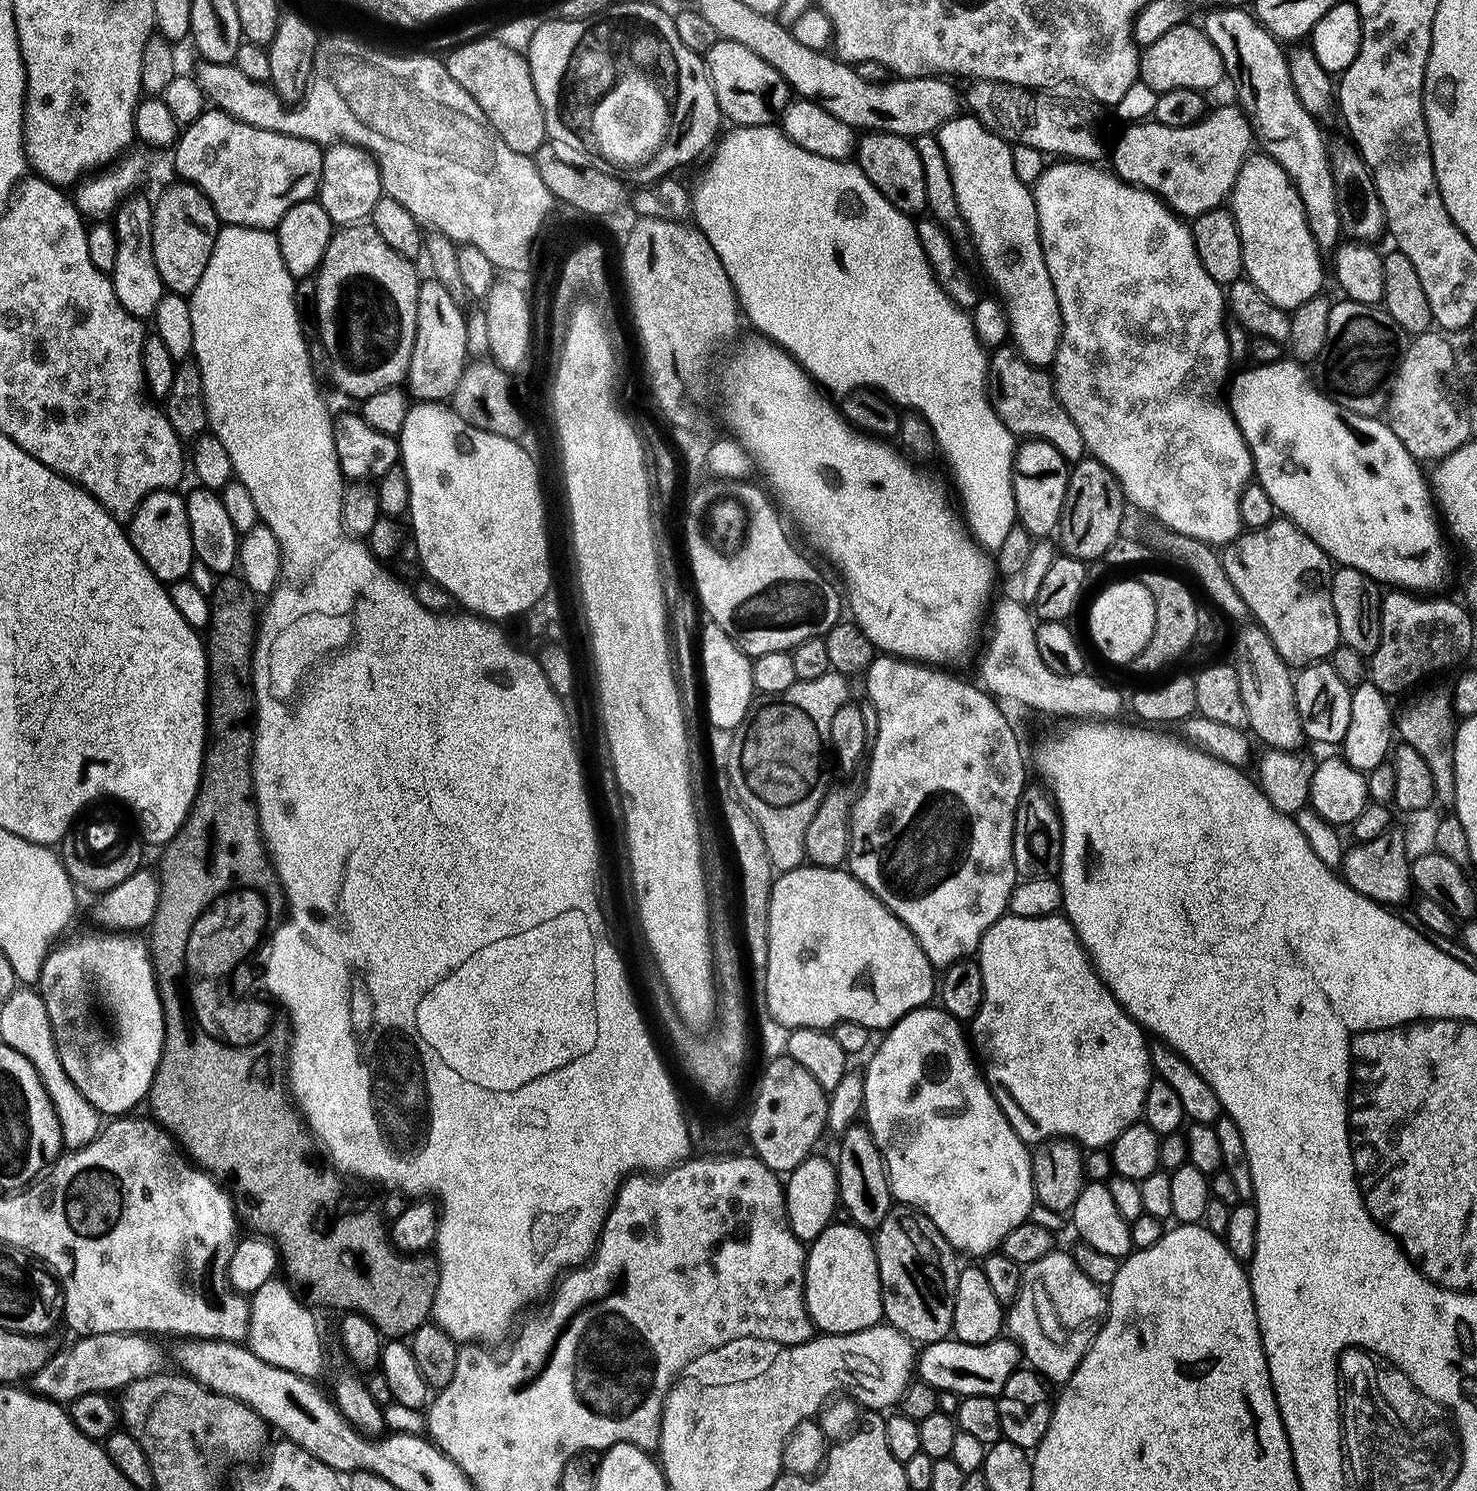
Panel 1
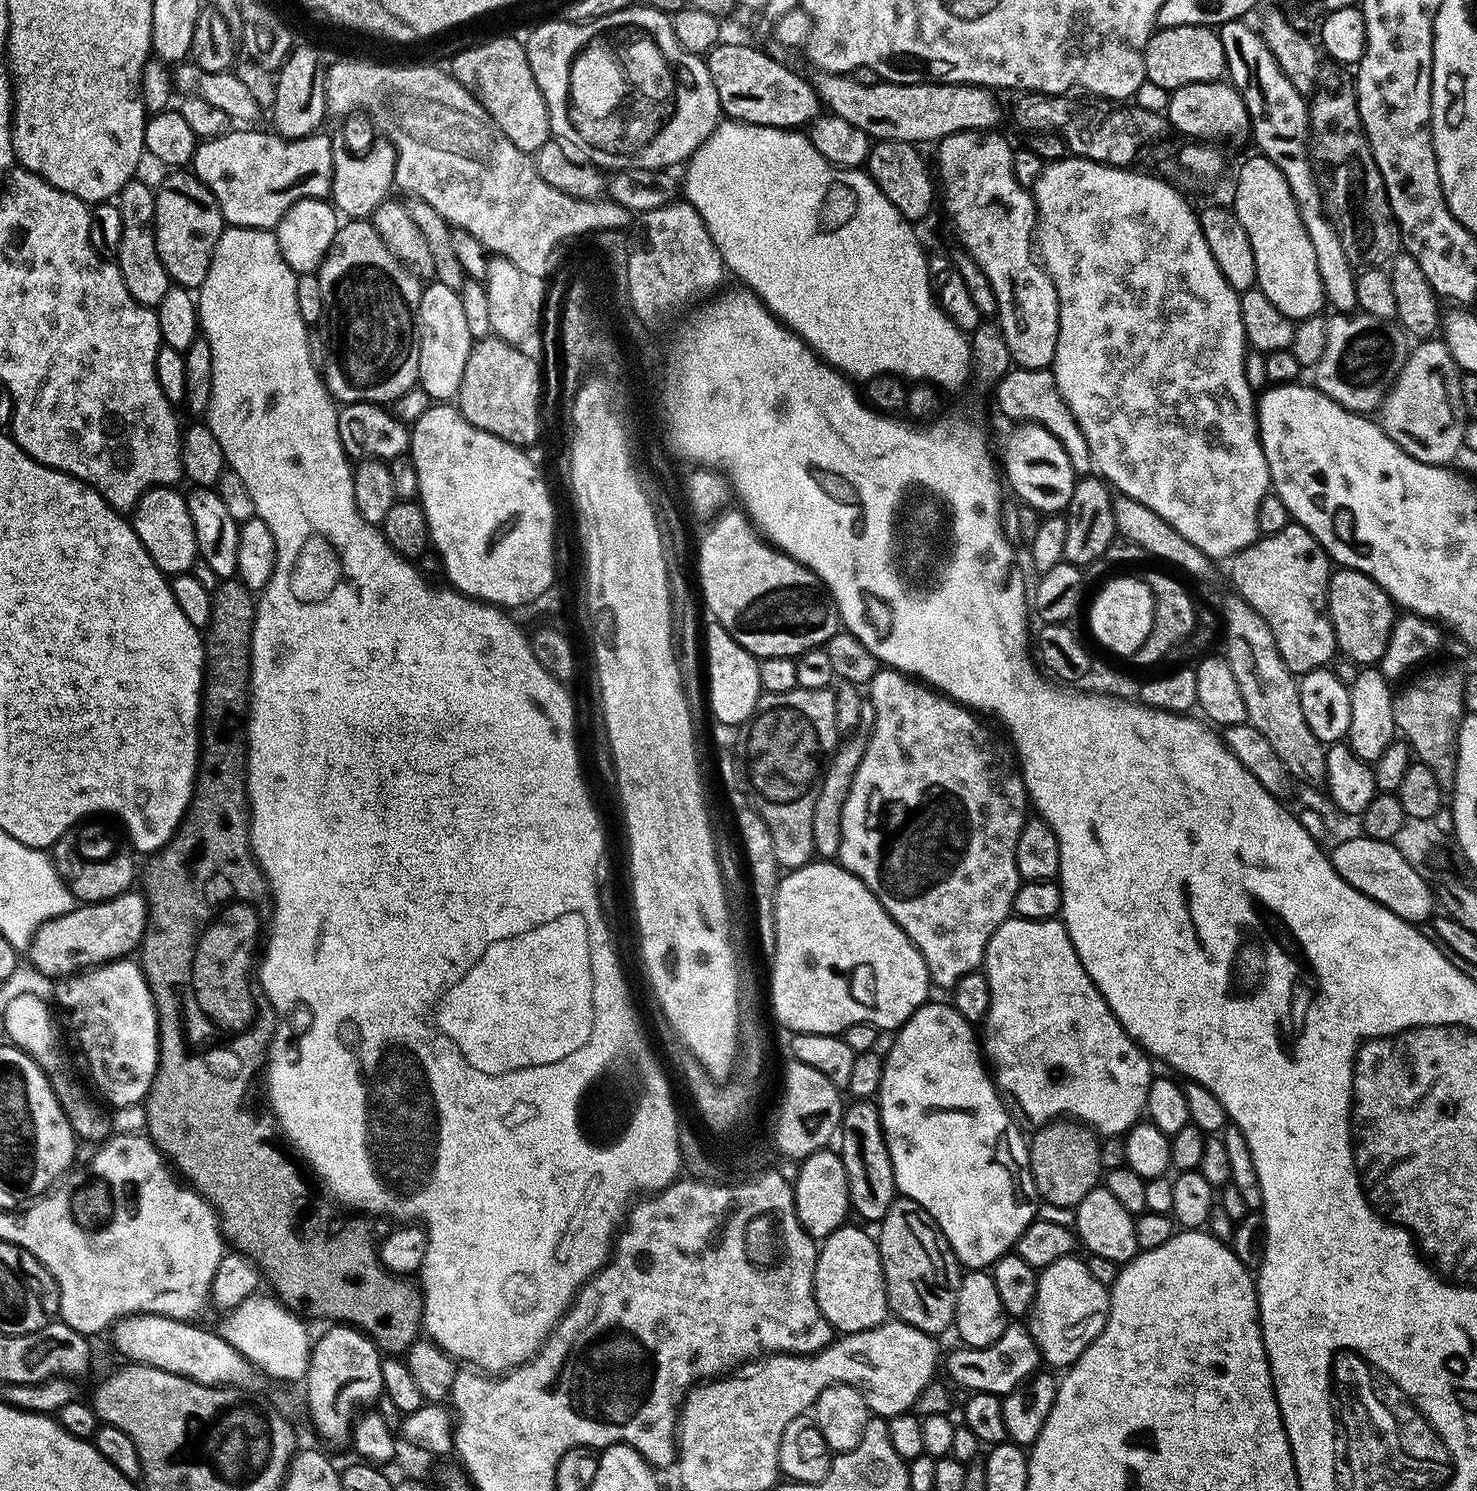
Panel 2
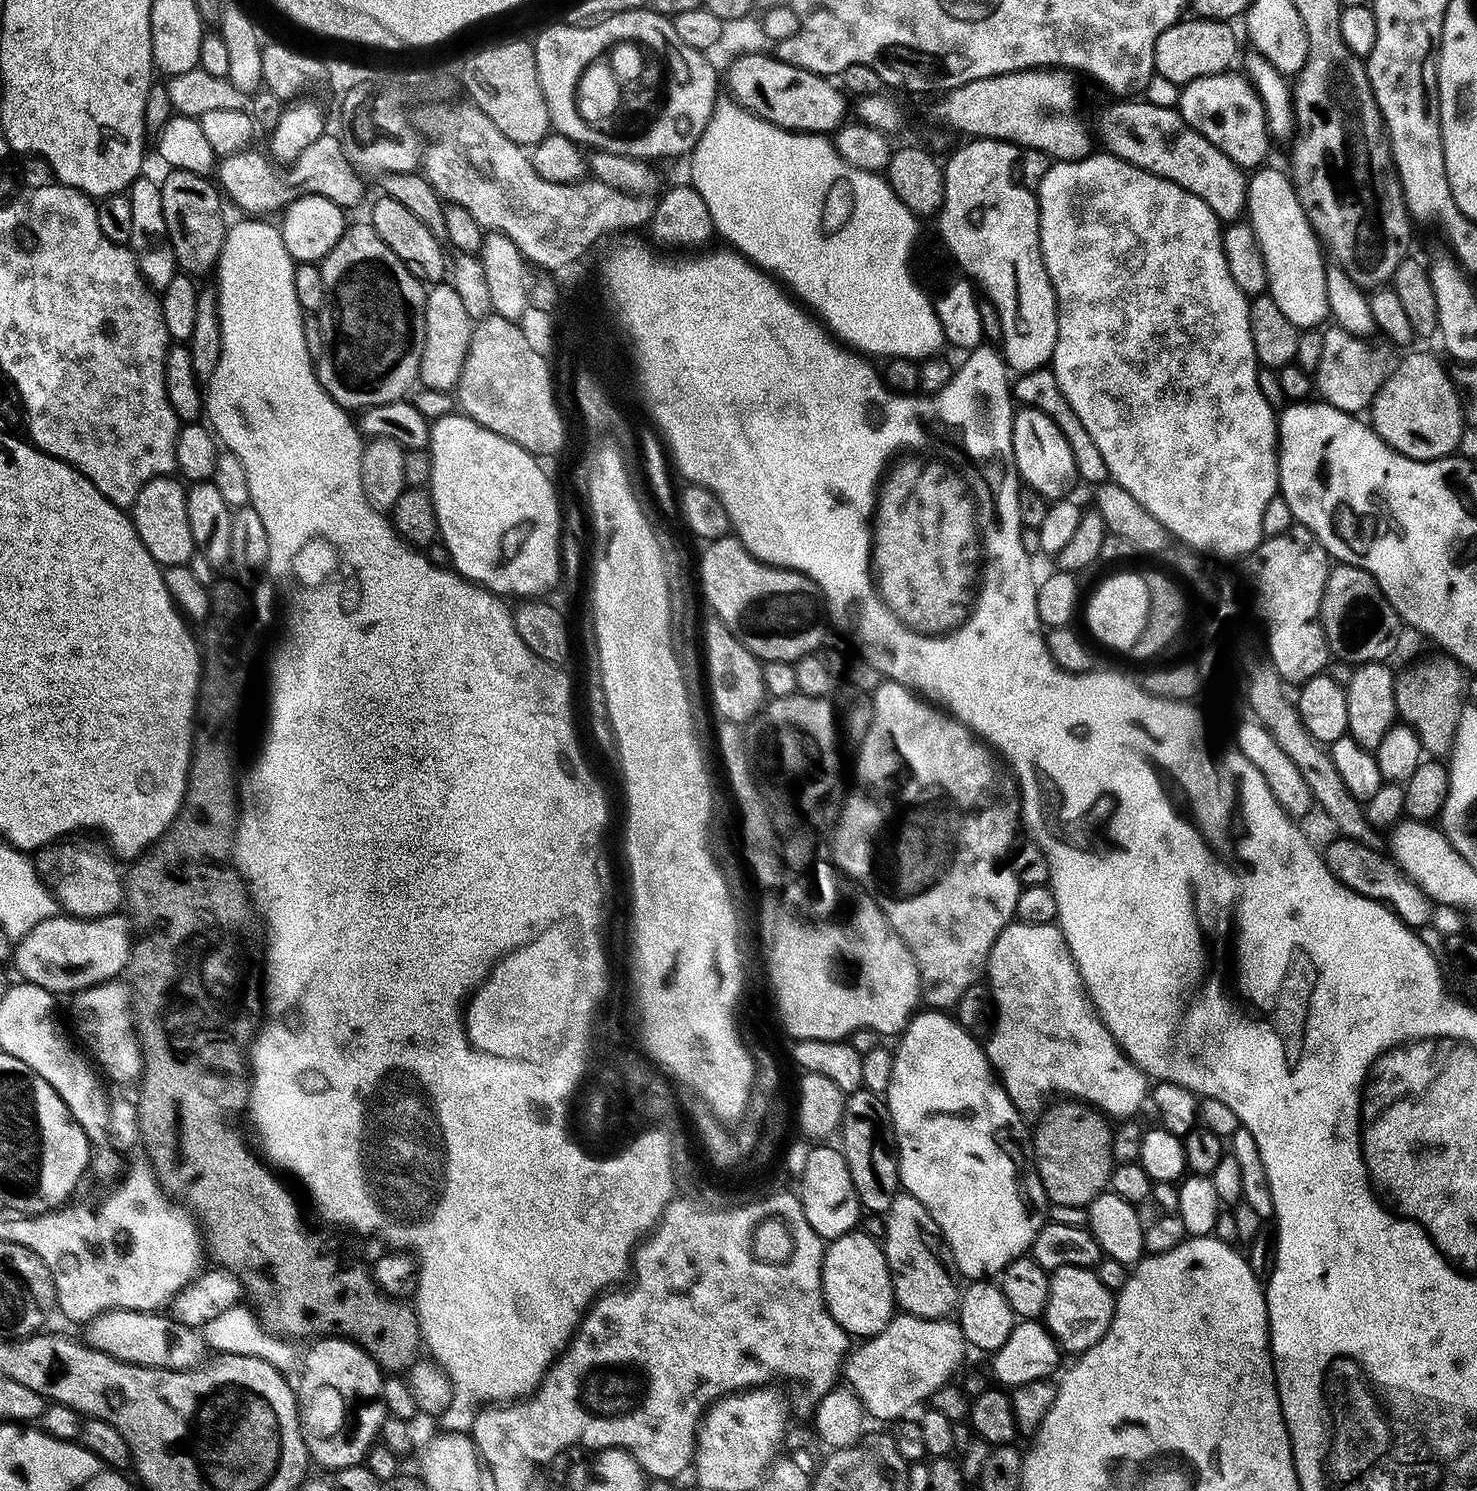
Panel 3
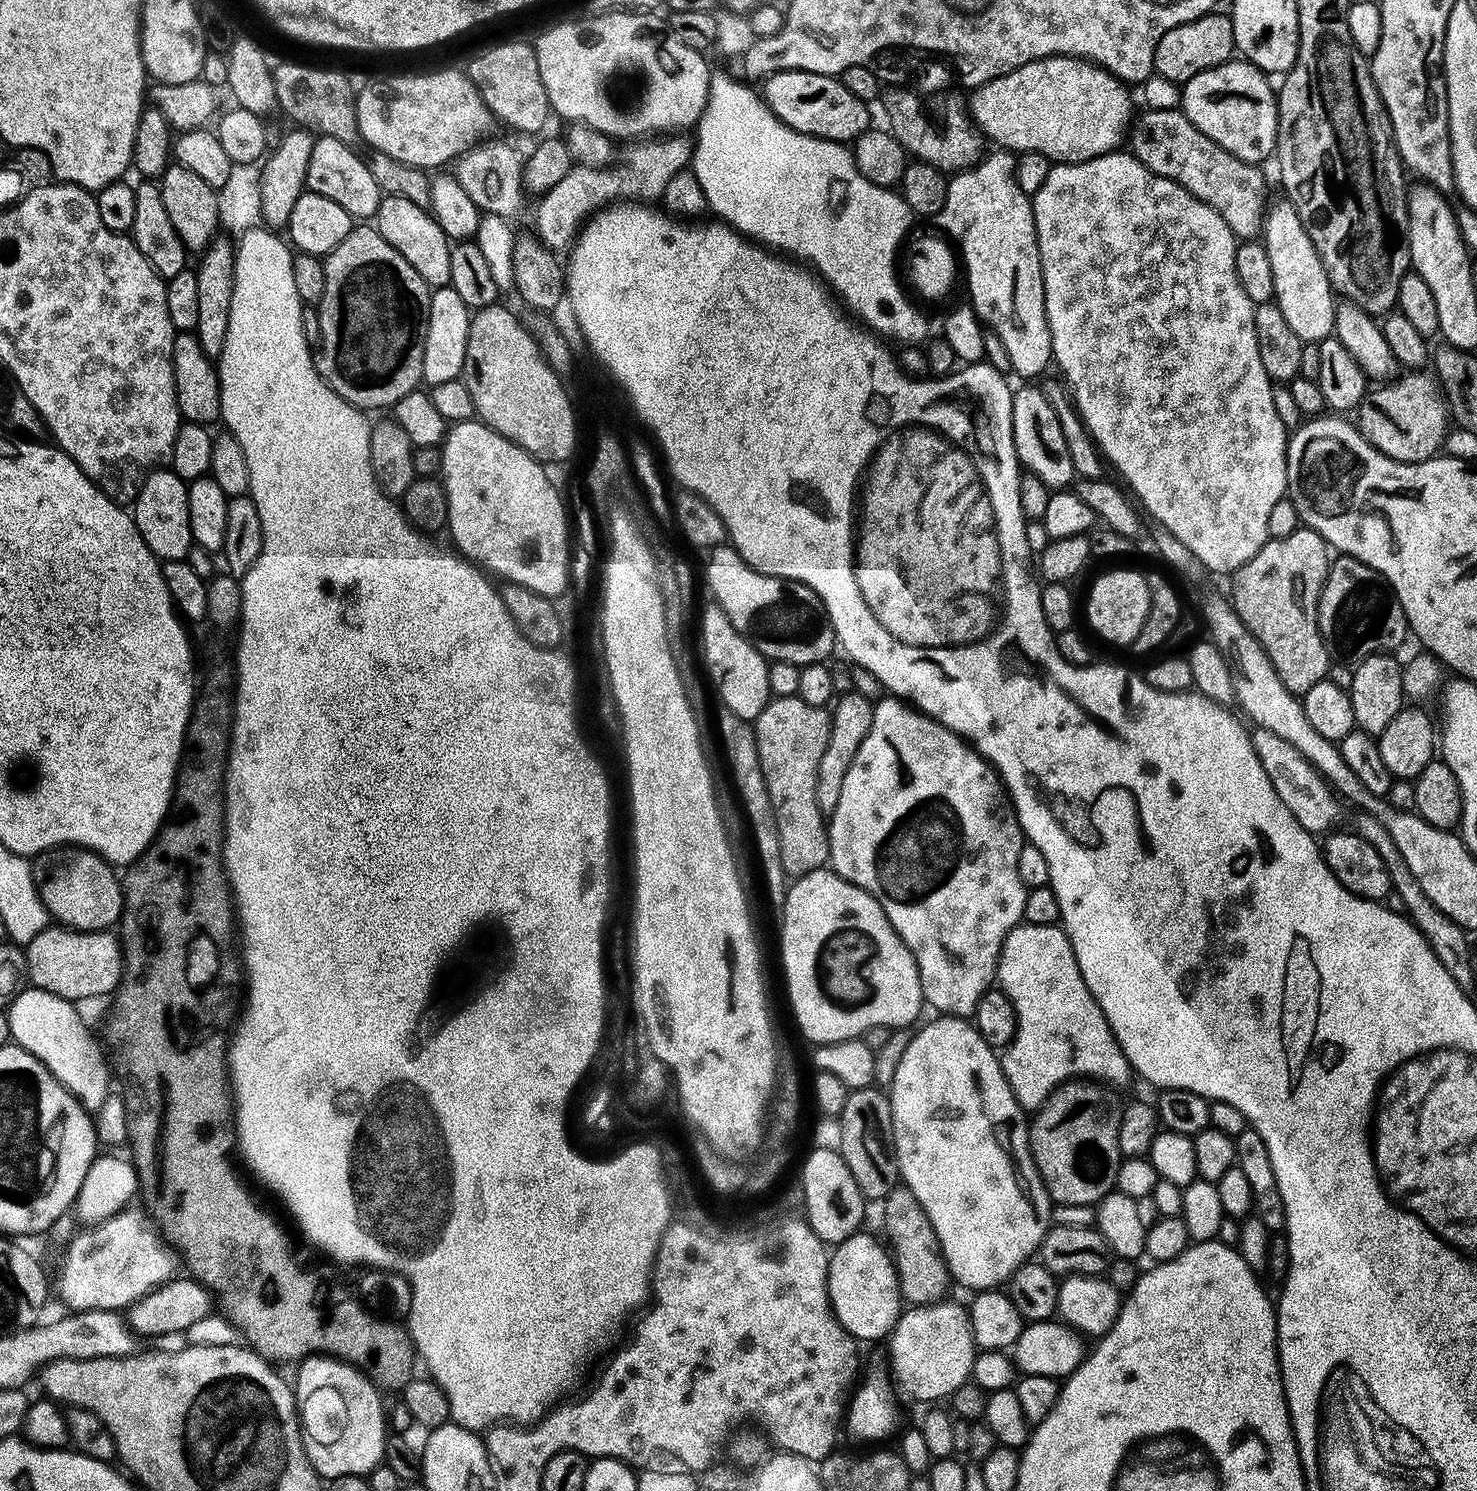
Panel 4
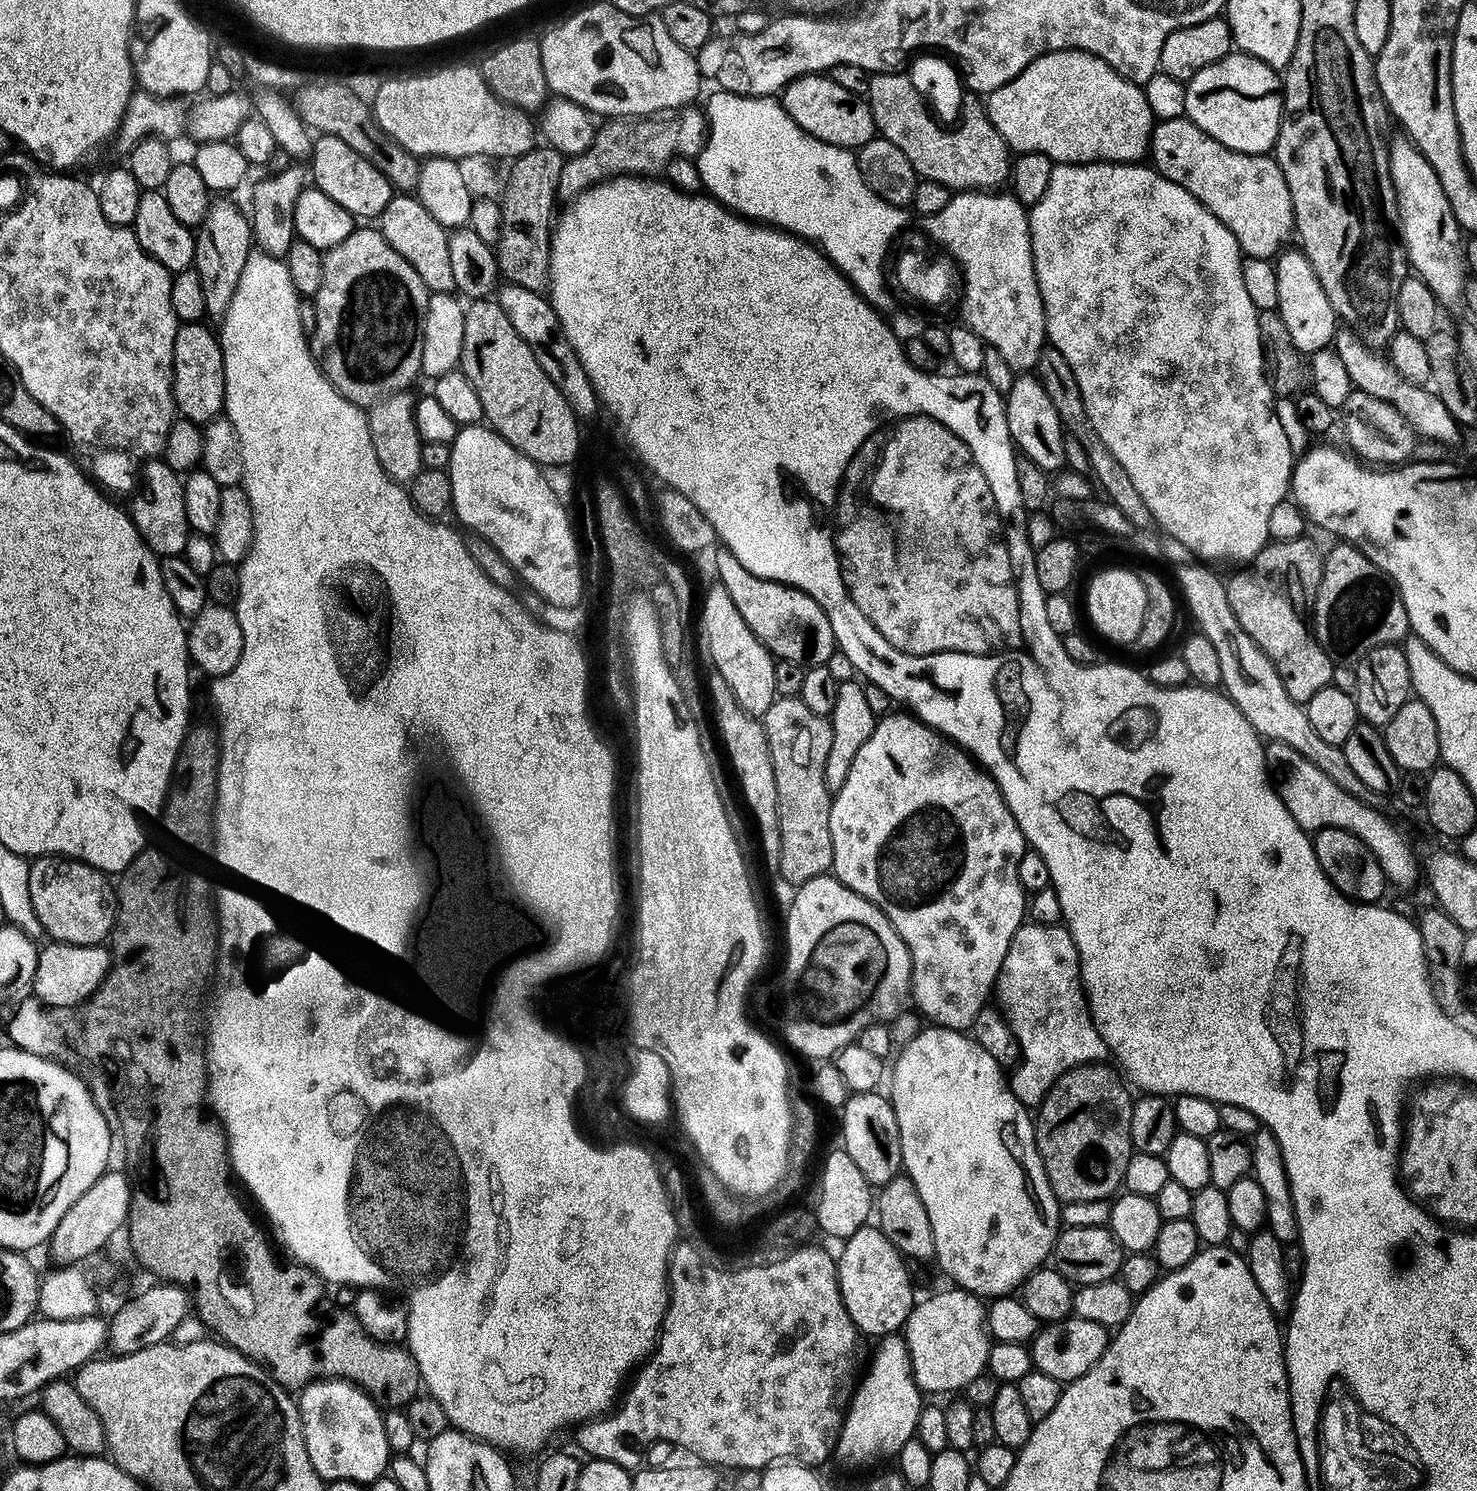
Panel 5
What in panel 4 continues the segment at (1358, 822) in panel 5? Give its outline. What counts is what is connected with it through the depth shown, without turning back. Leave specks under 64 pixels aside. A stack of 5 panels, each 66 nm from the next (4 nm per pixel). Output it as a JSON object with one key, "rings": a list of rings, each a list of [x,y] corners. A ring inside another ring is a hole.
{"rings":[[[1257,727],[1251,733],[1251,738],[1254,750],[1258,754],[1258,762],[1262,762],[1262,770],[1266,770],[1266,778],[1270,778],[1270,786],[1274,786],[1278,798],[1286,802],[1286,810],[1294,814],[1296,821],[1307,832],[1321,834],[1320,832],[1325,831],[1324,833],[1327,833],[1333,827],[1331,824],[1340,816],[1341,801],[1337,793],[1333,791],[1325,778],[1300,756],[1294,746],[1278,737],[1277,734]]]}

